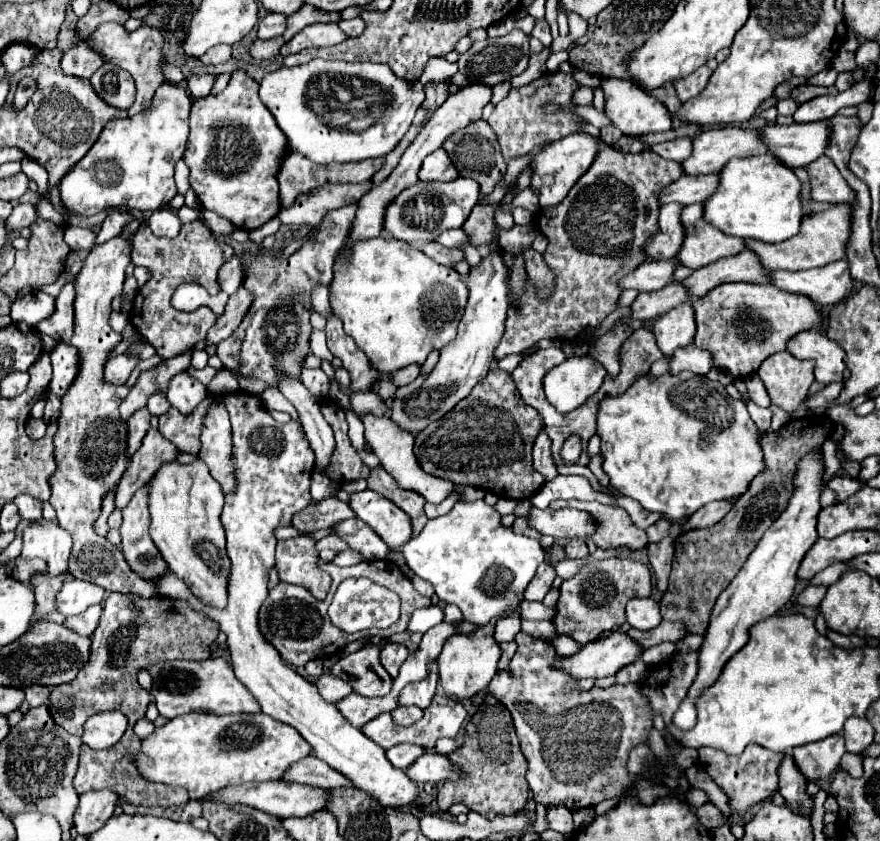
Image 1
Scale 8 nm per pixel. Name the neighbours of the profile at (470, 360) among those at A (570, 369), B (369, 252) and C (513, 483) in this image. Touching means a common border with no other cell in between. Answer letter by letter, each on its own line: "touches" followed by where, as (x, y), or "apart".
A: apart
B: touches (461, 317)
C: touches (457, 403)

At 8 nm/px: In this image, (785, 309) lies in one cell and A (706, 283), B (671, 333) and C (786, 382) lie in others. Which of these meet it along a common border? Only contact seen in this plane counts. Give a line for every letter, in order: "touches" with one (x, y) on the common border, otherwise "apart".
A: touches (730, 282)
B: touches (694, 321)
C: touches (769, 356)

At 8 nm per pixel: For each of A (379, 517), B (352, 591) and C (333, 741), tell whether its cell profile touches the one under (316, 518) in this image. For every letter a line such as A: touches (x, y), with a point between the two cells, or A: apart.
A: touches (351, 509)
B: apart
C: touches (299, 511)

